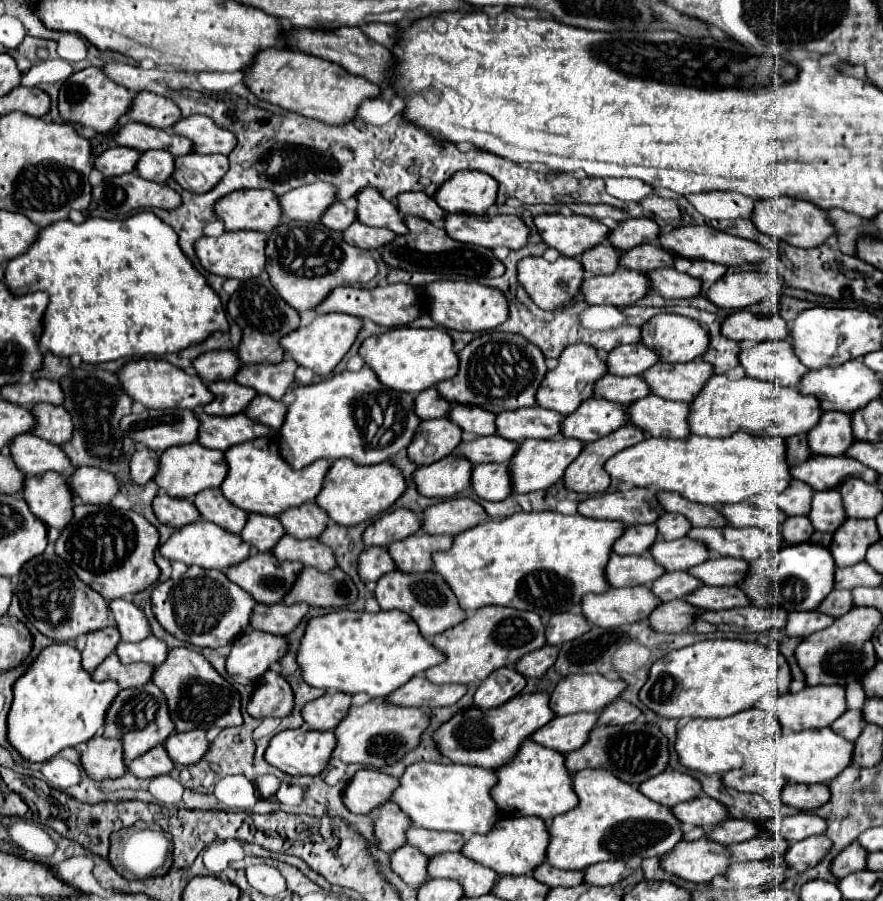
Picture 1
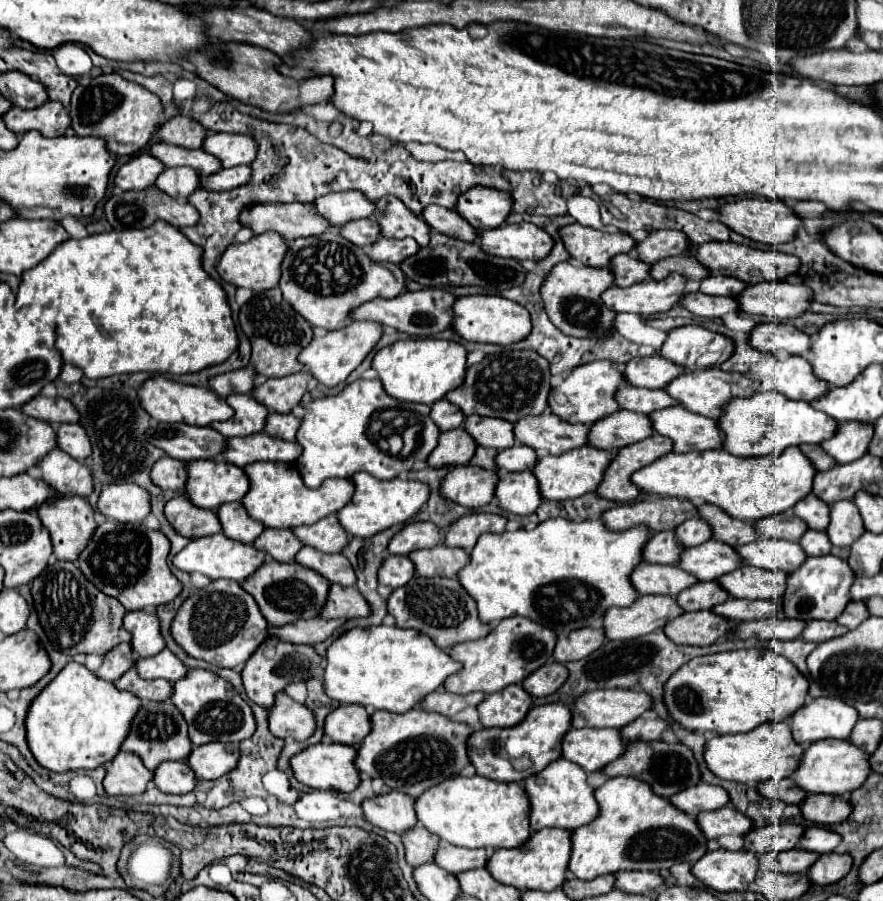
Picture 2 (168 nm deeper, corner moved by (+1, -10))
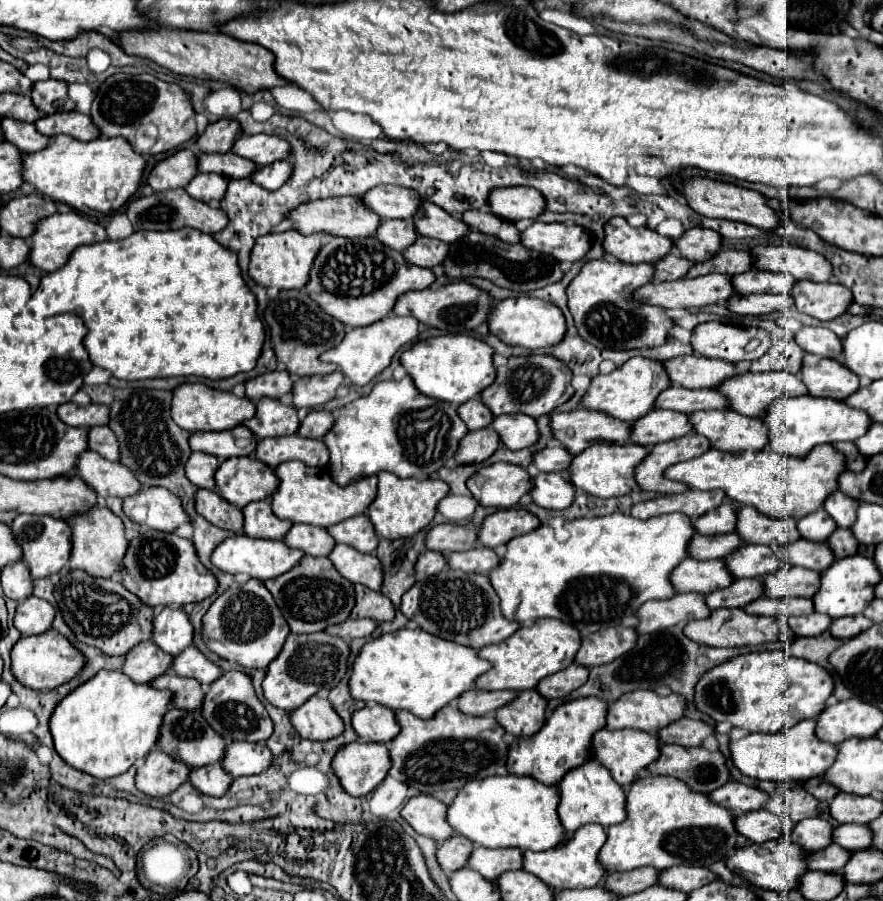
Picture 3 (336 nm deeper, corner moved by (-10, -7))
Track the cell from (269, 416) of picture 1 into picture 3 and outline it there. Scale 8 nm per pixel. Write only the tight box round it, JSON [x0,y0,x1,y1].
[297,410,335,438]

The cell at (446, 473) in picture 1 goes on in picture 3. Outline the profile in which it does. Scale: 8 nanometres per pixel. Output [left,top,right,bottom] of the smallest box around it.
[467,462,533,508]

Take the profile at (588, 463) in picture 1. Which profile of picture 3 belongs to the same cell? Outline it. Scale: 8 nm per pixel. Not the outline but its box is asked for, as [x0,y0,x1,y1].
[635,432,711,494]

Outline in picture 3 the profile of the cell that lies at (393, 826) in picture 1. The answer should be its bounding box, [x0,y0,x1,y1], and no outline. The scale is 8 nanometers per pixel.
[437,834,473,874]

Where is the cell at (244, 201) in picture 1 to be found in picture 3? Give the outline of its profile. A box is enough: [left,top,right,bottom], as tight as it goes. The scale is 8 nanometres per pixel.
[289,196,381,238]

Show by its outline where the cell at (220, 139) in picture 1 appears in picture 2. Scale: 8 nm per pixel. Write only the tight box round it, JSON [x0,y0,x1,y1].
[202,133,256,167]

